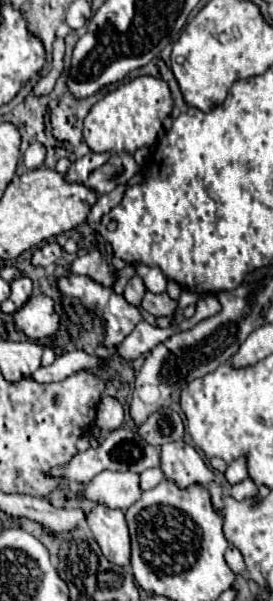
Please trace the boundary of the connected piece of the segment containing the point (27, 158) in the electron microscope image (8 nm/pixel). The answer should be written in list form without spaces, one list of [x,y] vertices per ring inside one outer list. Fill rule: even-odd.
[[[32,143],[24,153],[24,165],[28,169],[36,169],[44,163],[44,157],[46,157],[46,147],[42,143]]]

